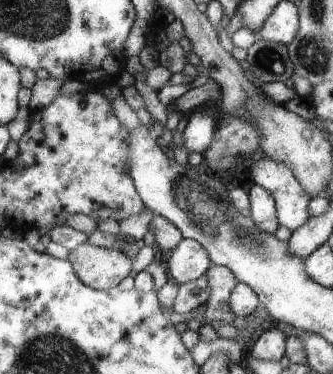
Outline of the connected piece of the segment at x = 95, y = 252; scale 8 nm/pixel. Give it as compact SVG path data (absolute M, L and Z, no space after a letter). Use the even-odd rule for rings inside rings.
M81 244L67 260L86 285L99 291L118 287L131 274L131 260L117 249Z

